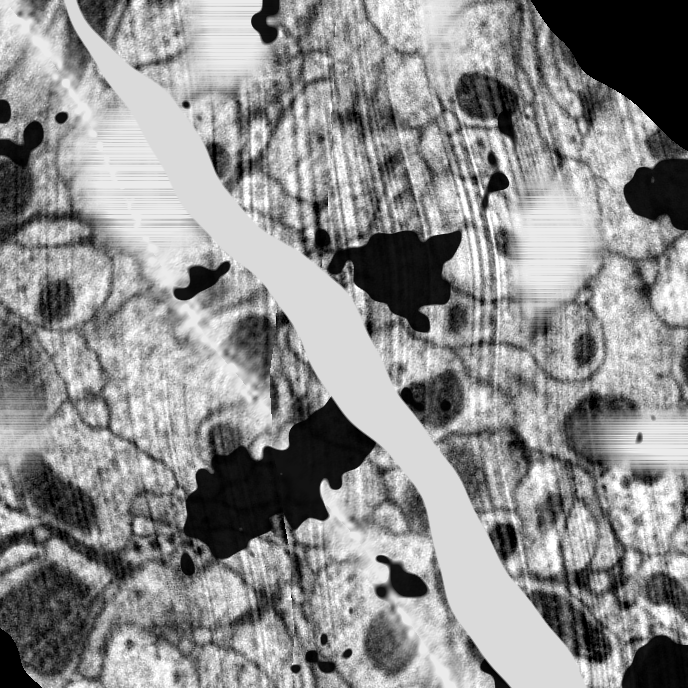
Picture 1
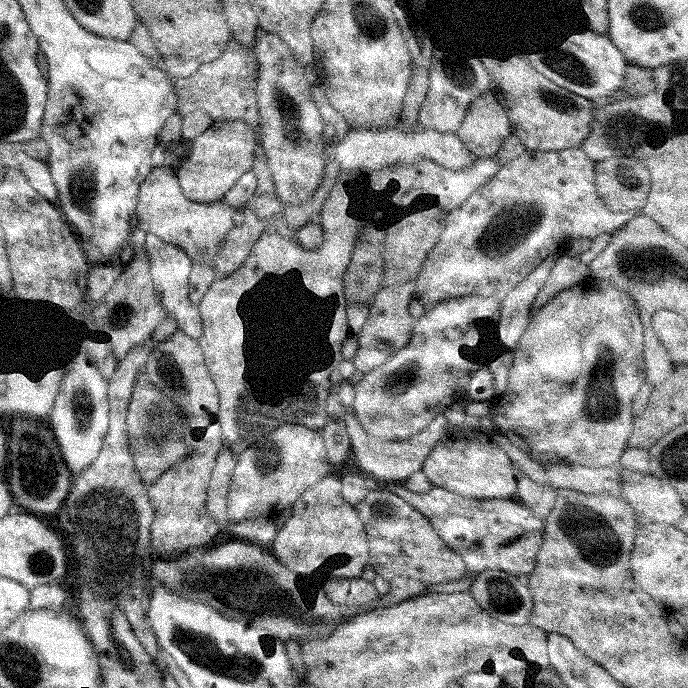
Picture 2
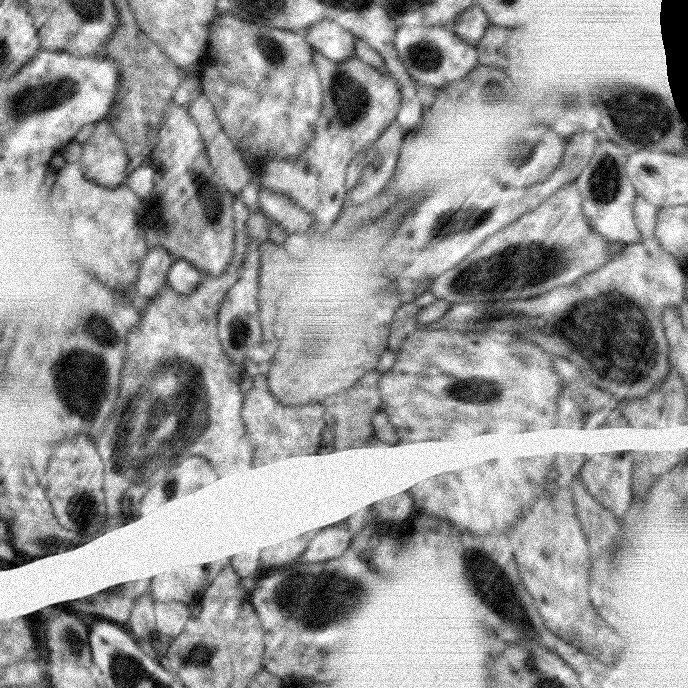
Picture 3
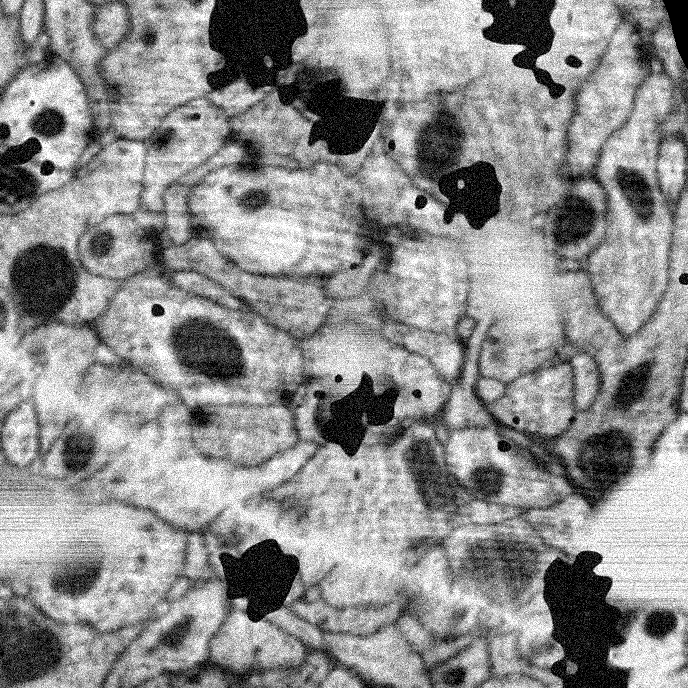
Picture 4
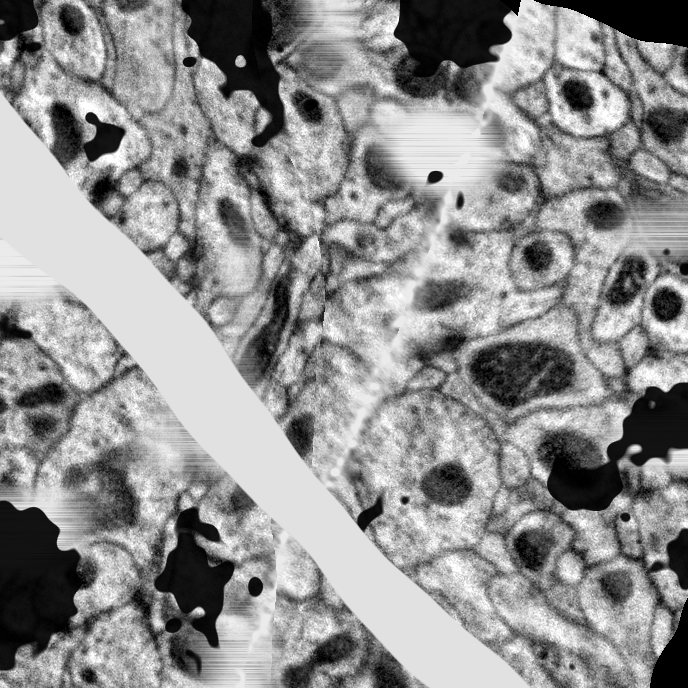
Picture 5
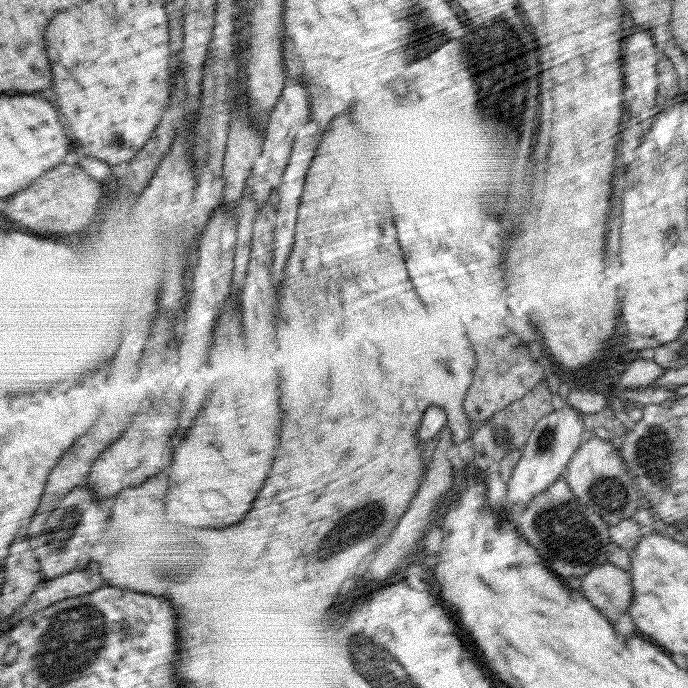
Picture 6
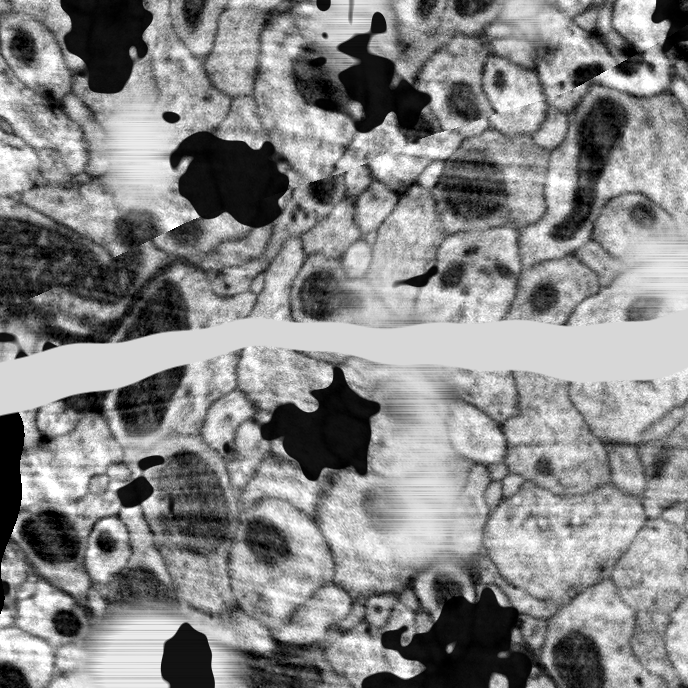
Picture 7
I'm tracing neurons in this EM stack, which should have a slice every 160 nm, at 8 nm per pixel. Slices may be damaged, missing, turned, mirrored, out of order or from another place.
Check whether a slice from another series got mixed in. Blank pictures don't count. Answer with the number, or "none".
6

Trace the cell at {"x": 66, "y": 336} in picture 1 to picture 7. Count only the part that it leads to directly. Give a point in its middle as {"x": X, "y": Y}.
{"x": 252, "y": 441}

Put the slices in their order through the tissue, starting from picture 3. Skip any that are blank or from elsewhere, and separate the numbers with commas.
3, 5, 2, 4, 1, 7

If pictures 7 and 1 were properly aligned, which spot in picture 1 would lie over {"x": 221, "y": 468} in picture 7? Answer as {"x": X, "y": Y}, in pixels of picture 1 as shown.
{"x": 55, "y": 376}

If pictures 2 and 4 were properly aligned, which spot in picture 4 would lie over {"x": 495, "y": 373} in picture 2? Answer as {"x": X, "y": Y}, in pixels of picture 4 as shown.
{"x": 320, "y": 290}

